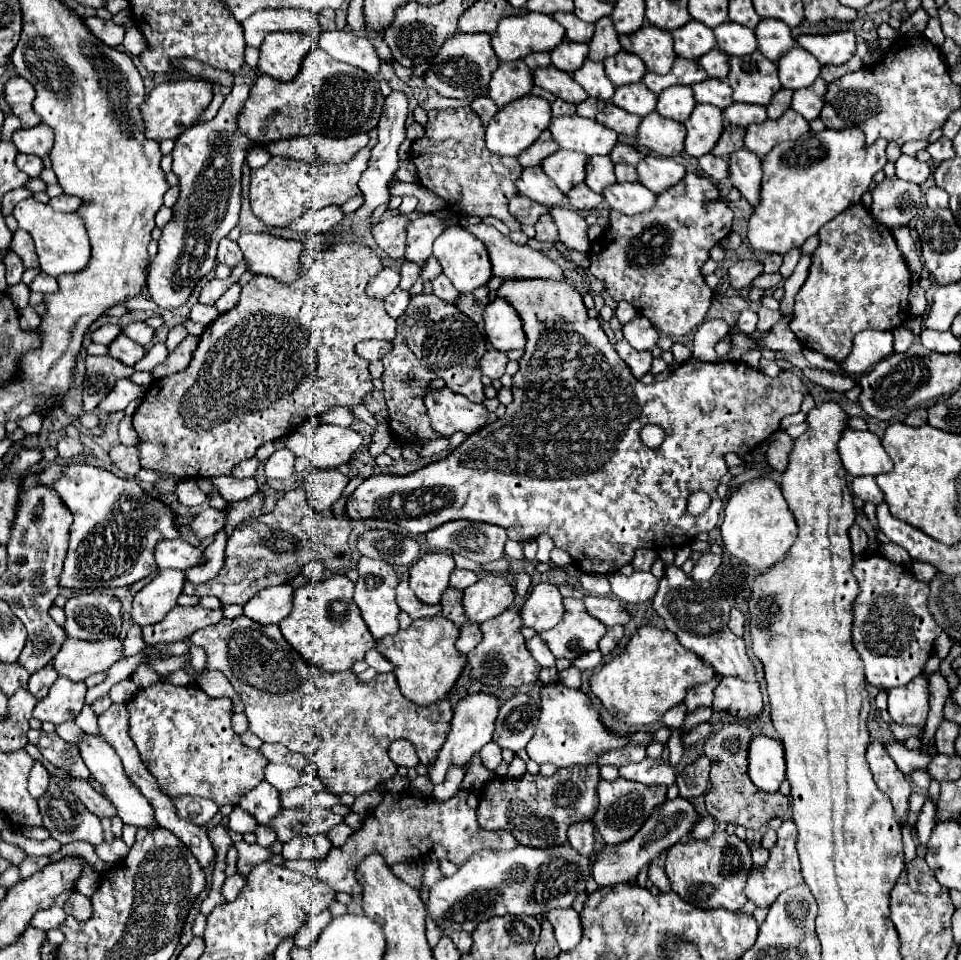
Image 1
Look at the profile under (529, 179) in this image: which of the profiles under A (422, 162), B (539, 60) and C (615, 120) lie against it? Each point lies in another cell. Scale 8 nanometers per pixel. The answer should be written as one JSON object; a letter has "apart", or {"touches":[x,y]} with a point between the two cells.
{"A":{"touches":[515,180]},"B":"apart","C":"apart"}

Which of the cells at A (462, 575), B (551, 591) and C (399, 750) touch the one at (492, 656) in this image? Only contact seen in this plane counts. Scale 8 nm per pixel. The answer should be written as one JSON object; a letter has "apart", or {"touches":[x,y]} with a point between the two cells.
{"A":"apart","B":{"touches":[521,618]},"C":"apart"}

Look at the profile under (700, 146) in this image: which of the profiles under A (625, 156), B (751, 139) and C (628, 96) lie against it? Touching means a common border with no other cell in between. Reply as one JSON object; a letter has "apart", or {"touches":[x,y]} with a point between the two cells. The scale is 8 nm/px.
{"A":"apart","B":"apart","C":"apart"}

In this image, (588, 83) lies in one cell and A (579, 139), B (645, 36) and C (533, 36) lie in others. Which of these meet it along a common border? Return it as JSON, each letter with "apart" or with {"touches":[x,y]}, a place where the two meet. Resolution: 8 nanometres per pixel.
{"A":"apart","B":"apart","C":"apart"}

